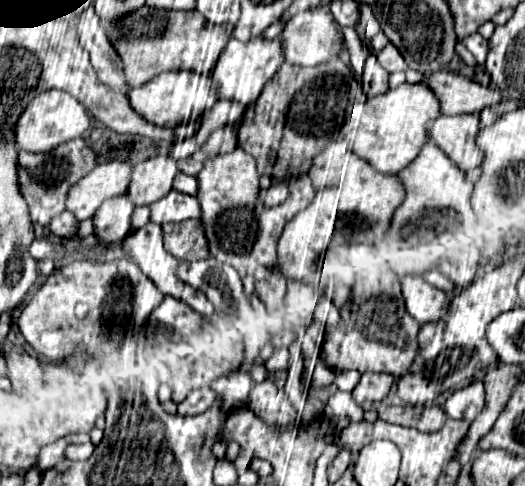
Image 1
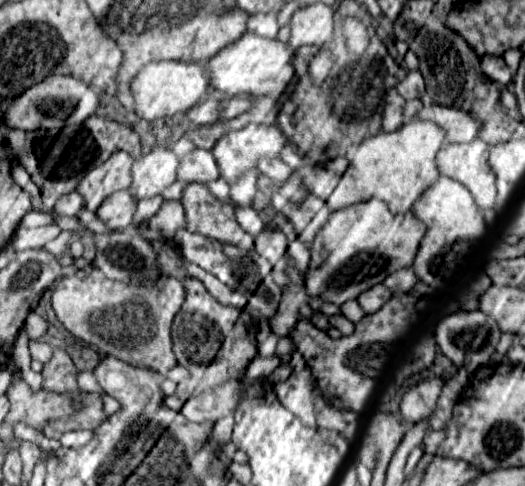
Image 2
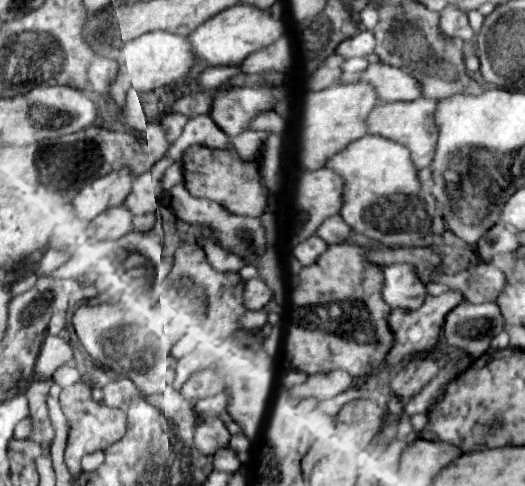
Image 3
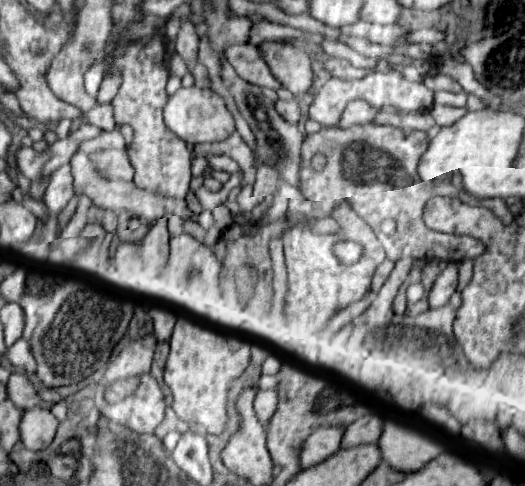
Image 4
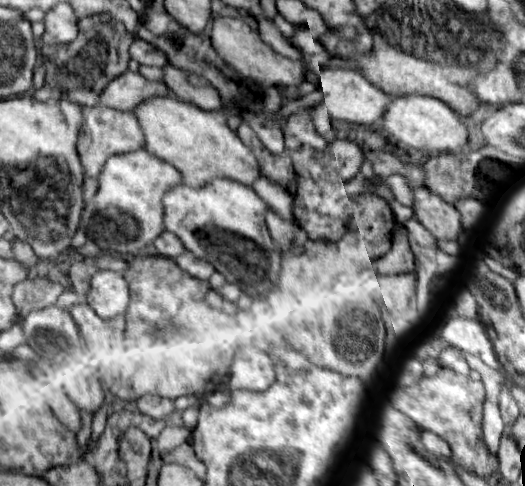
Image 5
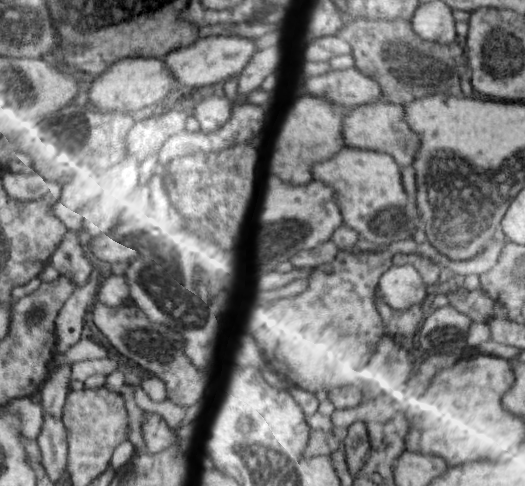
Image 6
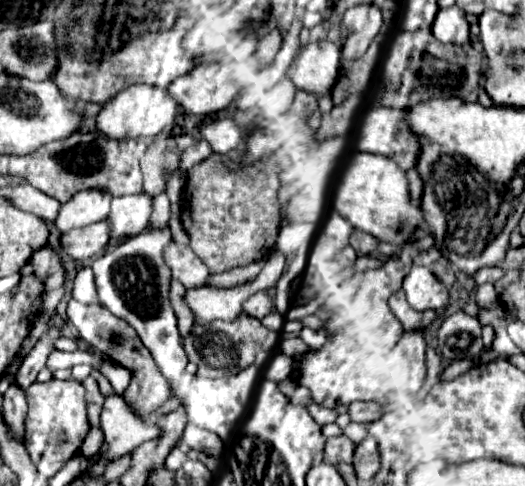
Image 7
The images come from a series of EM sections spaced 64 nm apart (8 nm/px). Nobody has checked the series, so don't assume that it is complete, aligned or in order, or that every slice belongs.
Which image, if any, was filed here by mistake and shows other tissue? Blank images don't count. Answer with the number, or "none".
4

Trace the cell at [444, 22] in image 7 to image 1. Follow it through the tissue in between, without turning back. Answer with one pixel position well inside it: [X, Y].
[477, 44]

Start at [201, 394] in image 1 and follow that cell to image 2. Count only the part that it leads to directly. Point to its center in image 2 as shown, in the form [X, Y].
[214, 406]

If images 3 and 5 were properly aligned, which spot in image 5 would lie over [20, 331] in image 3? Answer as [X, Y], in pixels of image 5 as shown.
[501, 310]

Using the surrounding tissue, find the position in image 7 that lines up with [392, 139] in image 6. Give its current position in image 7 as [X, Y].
[405, 142]

